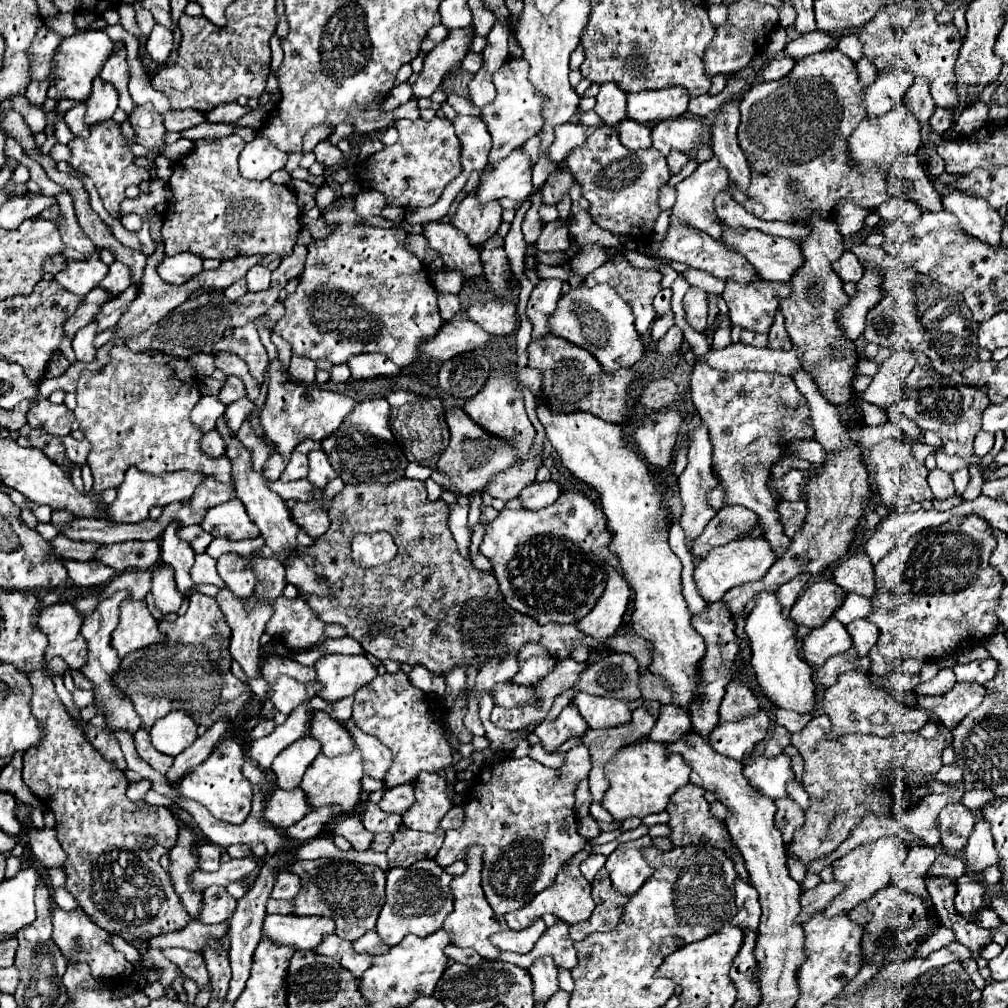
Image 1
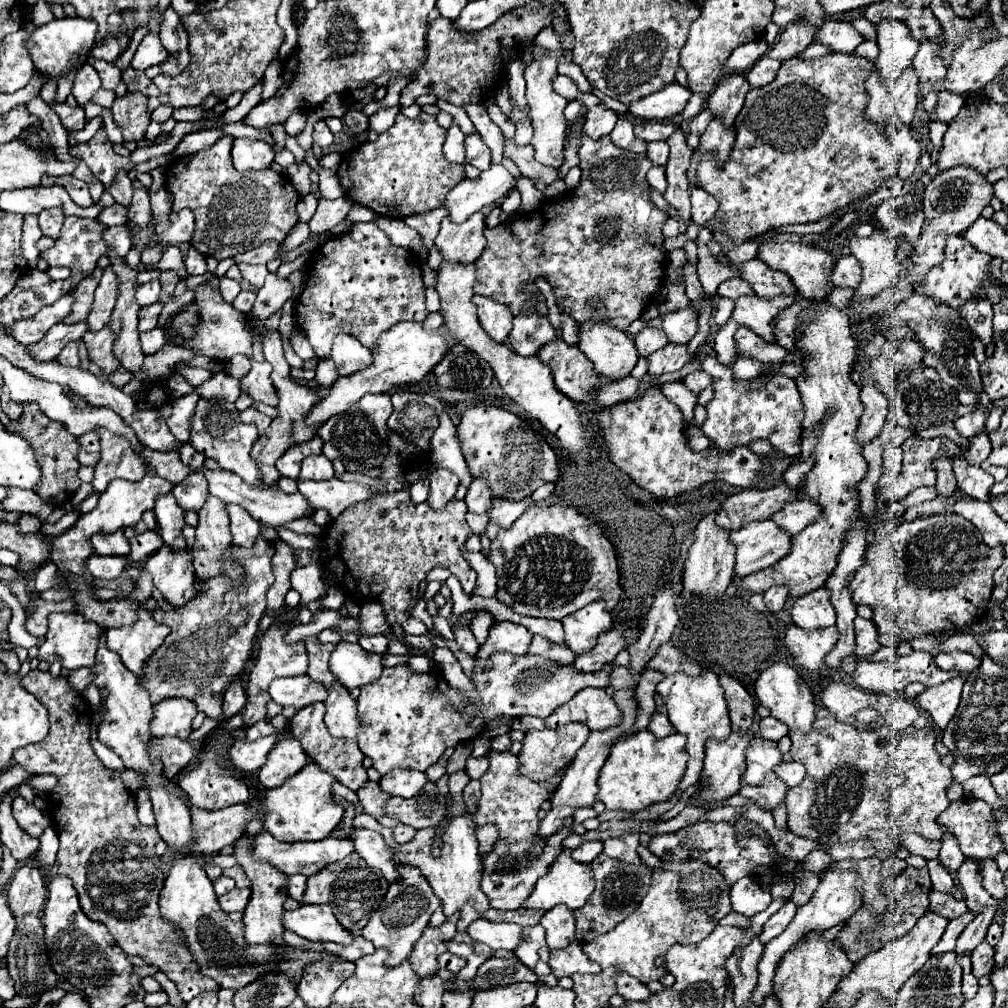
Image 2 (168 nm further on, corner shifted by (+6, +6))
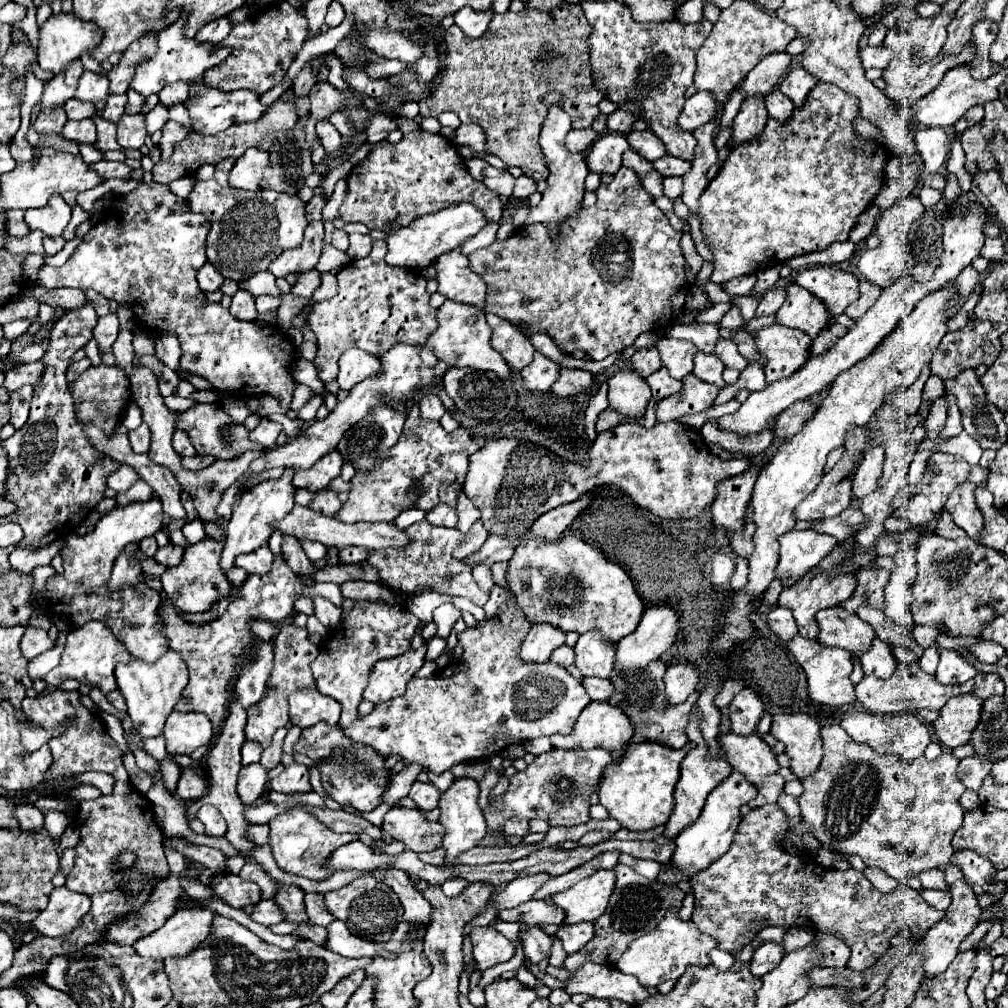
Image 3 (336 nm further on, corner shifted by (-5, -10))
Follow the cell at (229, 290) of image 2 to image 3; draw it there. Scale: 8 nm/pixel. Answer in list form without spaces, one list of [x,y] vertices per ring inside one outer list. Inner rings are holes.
[[[237,290],[235,296],[233,296],[233,302],[231,302],[231,314],[237,318],[237,320],[255,320],[257,316],[257,310],[255,310],[255,302],[253,302],[253,296],[245,290]]]

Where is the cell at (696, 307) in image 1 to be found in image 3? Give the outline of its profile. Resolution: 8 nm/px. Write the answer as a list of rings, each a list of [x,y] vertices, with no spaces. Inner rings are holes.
[[[661,338],[657,342],[657,350],[661,354],[663,366],[669,370],[673,378],[683,378],[693,370],[693,358],[699,348],[693,342],[677,340],[677,338]]]

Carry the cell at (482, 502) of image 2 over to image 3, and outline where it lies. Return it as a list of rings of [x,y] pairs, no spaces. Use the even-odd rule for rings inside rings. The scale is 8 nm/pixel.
[[[477,520],[473,526],[471,526],[471,530],[467,532],[467,538],[465,538],[465,544],[461,544],[461,548],[457,548],[455,550],[455,556],[459,558],[465,558],[465,556],[471,556],[473,552],[477,552],[481,546],[483,546],[483,542],[487,540],[487,536],[489,536],[489,532],[485,530],[485,526],[483,526],[483,522],[481,520]]]

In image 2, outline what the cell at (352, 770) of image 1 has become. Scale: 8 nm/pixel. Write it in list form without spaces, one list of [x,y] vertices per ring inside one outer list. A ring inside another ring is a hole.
[[[308,762],[302,772],[284,780],[282,786],[270,788],[264,796],[264,828],[280,842],[296,840],[322,840],[332,834],[342,824],[344,808],[330,802],[330,784],[336,782],[334,776],[322,772],[318,764]]]

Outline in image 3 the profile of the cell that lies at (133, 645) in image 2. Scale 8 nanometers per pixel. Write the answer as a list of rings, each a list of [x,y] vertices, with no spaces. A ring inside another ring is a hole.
[[[167,650],[157,662],[149,664],[145,660],[131,658],[127,664],[117,664],[115,678],[119,692],[127,702],[127,714],[133,720],[135,730],[141,736],[159,736],[163,734],[163,726],[167,716],[173,712],[173,706],[181,698],[183,688],[187,686],[187,668],[181,660],[181,654],[175,650]]]

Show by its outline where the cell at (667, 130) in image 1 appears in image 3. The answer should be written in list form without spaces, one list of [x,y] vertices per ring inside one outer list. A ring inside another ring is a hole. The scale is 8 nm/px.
[[[645,130],[645,132],[629,132],[627,134],[627,142],[631,144],[631,148],[635,148],[643,158],[655,162],[659,160],[661,156],[667,154],[667,148],[665,144],[653,136],[651,130]]]

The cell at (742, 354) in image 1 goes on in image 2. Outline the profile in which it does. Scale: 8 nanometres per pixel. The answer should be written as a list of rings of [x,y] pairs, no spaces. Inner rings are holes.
[[[666,344],[666,348],[660,348],[656,354],[648,358],[648,374],[660,376],[664,372],[676,372],[690,360],[688,346],[678,344]]]

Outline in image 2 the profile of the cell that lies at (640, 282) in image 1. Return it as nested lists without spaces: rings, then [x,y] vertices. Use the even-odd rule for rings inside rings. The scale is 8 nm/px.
[[[582,134],[582,146],[578,150],[582,180],[578,188],[570,194],[560,196],[558,200],[542,204],[530,214],[516,214],[496,228],[484,230],[488,246],[482,258],[476,262],[476,284],[474,292],[488,296],[496,302],[506,304],[514,316],[526,312],[528,292],[522,292],[524,284],[546,278],[556,294],[556,306],[574,318],[578,326],[588,322],[606,322],[614,328],[626,330],[630,322],[638,320],[640,314],[654,302],[654,294],[664,284],[666,278],[666,248],[662,226],[667,216],[652,204],[650,190],[646,184],[646,172],[652,168],[648,156],[638,156],[634,152],[620,150],[612,144],[608,136],[594,142]],[[596,296],[608,310],[600,316],[590,304],[588,298]]]

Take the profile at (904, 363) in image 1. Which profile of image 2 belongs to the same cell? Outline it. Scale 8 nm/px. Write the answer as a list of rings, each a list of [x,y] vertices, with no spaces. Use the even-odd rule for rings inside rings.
[[[866,384],[862,388],[860,400],[864,404],[864,412],[862,412],[860,426],[858,426],[854,440],[856,440],[856,444],[864,446],[870,440],[874,440],[878,436],[878,432],[882,430],[884,418],[888,414],[888,400],[884,398],[884,394],[874,384]]]

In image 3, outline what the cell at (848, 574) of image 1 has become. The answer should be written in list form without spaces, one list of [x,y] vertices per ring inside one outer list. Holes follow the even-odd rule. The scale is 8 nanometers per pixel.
[[[871,604],[857,608],[855,614],[857,614],[863,622],[871,624],[873,630],[875,630],[875,634],[877,634],[877,638],[881,638],[883,642],[887,642],[887,644],[891,644],[891,646],[895,646],[895,644],[907,646],[907,648],[911,648],[917,656],[923,654],[923,648],[917,646],[917,642],[913,642],[913,636],[911,636],[909,630],[905,630],[903,626],[899,626],[895,620],[891,620],[889,616],[885,616],[881,610],[873,608]]]

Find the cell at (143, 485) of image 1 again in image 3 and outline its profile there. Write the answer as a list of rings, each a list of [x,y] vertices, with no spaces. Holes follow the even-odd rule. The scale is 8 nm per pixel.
[[[151,498],[147,502],[129,502],[125,506],[117,506],[105,516],[99,518],[93,532],[79,536],[69,534],[65,538],[65,548],[61,550],[65,572],[47,580],[47,600],[51,614],[65,616],[73,626],[83,626],[89,620],[99,620],[125,644],[131,656],[143,658],[147,662],[159,660],[167,652],[167,640],[161,636],[159,626],[161,618],[157,616],[157,606],[161,596],[157,590],[147,590],[145,584],[129,586],[123,590],[109,590],[107,580],[111,576],[115,558],[129,546],[137,544],[143,538],[155,536],[157,530],[163,528],[163,520],[159,516],[159,500]]]

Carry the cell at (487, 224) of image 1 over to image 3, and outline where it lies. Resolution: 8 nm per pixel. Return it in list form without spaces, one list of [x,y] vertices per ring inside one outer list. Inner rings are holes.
[[[461,250],[441,254],[435,266],[441,294],[455,302],[473,304],[479,308],[485,306],[487,284],[483,276],[477,276],[477,272],[473,272],[467,254],[463,254]]]

